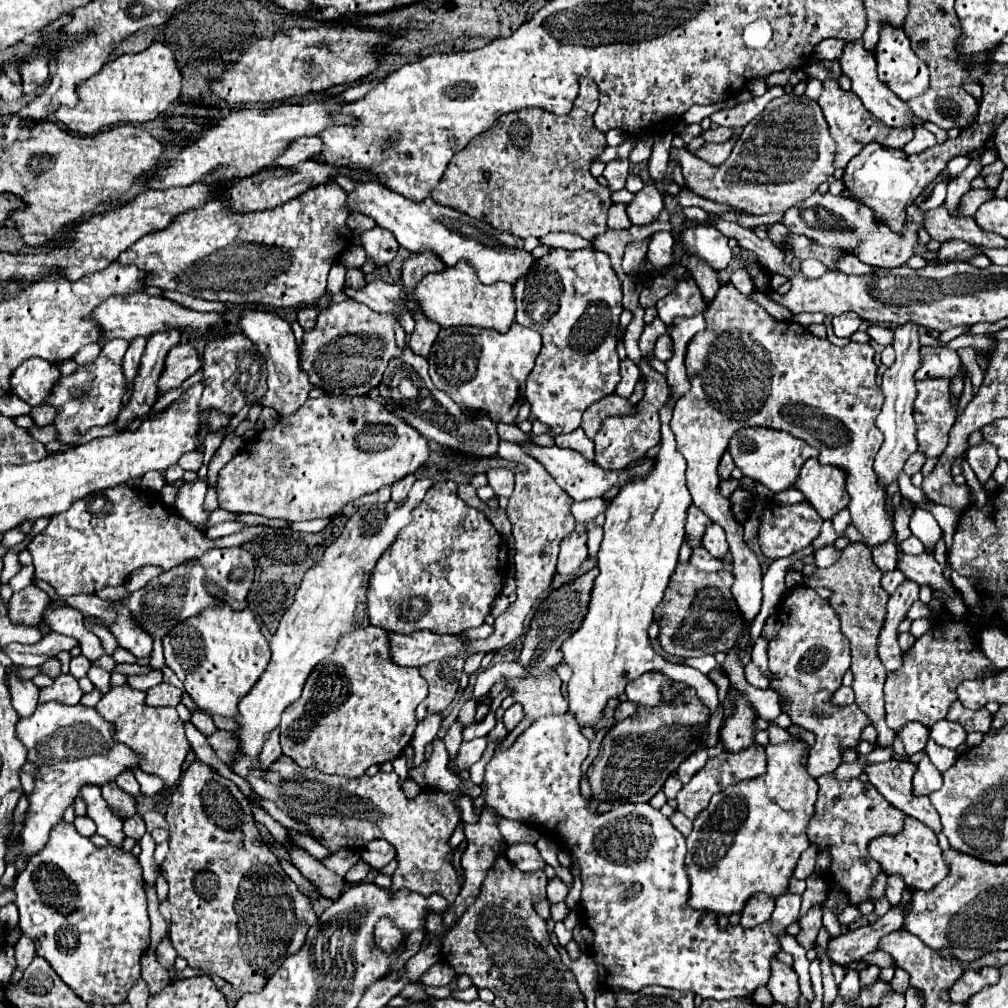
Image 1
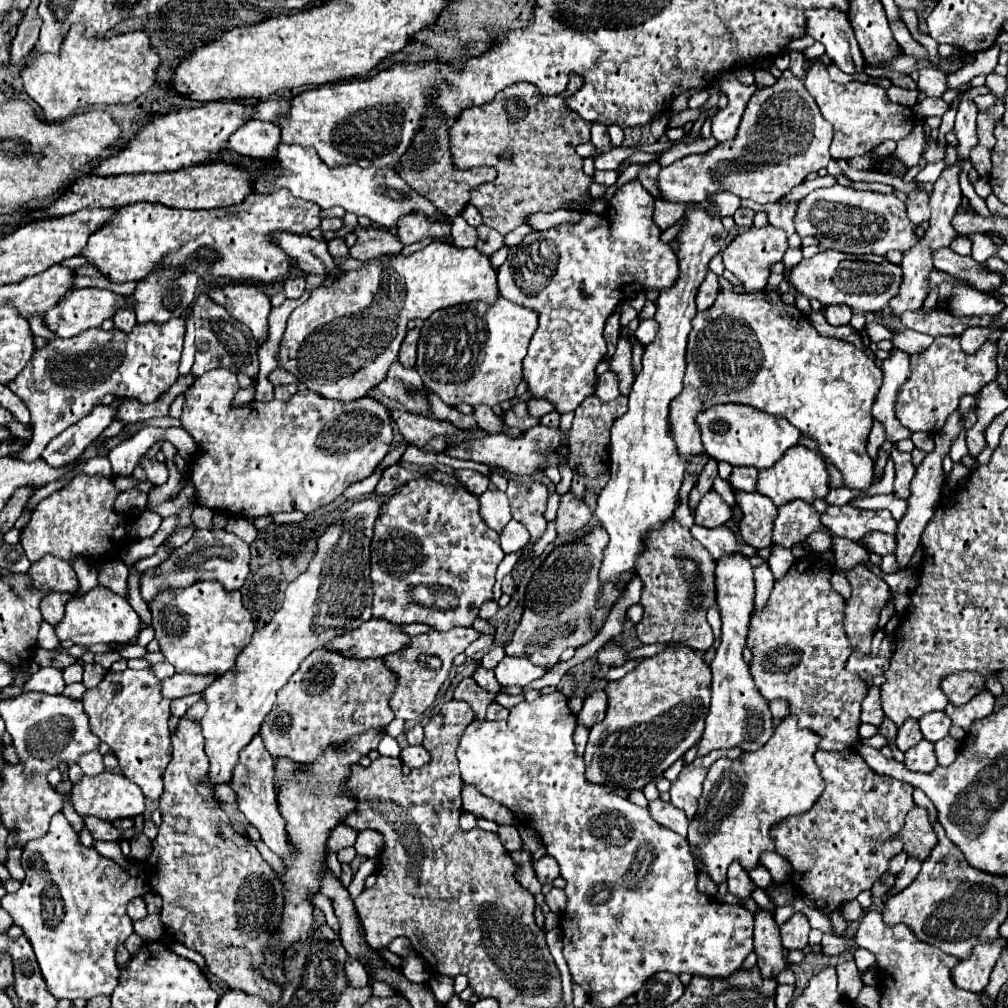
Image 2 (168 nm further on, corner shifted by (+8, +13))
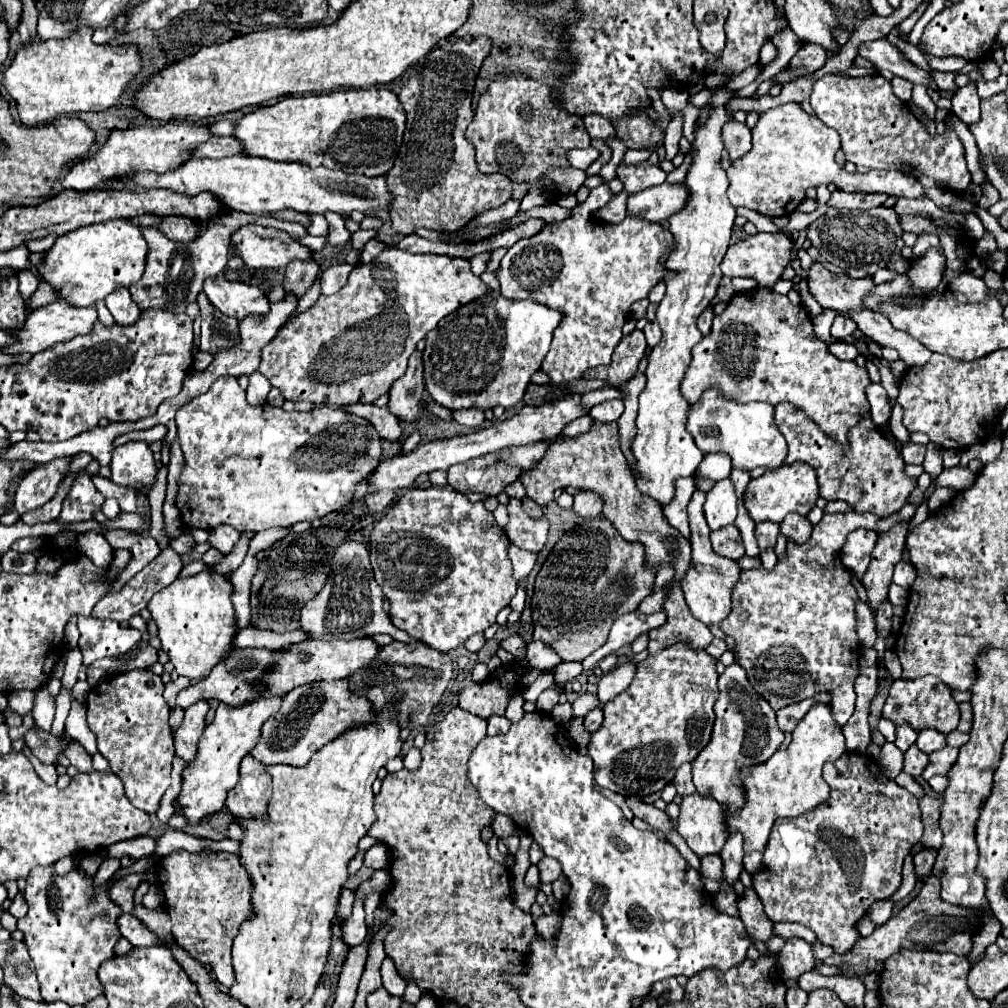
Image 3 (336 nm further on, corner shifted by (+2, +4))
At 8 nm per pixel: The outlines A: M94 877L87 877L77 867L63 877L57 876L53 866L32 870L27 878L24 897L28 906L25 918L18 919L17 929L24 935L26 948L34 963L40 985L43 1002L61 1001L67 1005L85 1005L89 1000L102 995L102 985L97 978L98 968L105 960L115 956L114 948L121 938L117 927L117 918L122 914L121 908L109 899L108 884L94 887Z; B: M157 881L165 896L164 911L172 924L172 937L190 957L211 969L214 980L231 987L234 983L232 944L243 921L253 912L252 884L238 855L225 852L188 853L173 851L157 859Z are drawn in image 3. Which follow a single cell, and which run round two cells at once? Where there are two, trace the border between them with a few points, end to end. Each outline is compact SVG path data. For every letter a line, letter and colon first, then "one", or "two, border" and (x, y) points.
A: one
B: one

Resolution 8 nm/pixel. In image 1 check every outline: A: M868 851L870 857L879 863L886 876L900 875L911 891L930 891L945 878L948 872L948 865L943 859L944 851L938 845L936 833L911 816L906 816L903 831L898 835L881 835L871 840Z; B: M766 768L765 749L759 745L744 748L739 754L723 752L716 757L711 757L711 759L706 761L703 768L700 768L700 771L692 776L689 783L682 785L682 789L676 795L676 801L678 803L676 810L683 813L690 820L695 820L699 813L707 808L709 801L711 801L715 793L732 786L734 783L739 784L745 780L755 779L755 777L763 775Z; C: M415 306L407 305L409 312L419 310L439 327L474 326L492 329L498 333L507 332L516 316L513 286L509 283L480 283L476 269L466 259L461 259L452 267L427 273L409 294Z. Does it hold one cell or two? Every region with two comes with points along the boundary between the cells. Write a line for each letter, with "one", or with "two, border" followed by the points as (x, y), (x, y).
A: one
B: one
C: one

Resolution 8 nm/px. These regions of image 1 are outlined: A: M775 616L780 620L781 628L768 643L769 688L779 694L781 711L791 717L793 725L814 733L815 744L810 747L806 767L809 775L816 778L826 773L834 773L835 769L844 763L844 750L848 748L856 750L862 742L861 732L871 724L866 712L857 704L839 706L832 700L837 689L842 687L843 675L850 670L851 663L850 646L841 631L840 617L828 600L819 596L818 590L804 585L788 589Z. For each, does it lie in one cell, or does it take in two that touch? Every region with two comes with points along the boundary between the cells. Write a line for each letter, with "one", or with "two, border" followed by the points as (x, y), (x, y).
A: one

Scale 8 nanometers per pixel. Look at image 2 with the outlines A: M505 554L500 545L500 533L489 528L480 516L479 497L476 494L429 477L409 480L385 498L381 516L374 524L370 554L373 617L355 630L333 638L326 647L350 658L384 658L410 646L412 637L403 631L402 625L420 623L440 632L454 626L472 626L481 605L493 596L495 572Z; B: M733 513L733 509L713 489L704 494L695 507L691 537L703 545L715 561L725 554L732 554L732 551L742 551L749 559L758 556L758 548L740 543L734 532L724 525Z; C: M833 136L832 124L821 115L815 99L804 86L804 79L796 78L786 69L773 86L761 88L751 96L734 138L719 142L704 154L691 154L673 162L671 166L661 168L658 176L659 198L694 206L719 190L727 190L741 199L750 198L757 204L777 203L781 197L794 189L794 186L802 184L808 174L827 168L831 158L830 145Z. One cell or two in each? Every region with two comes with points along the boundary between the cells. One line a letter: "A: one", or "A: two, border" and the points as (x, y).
A: two, border (373, 617), (384, 617), (401, 625)
B: two, border (695, 525), (707, 528), (723, 525)
C: one

